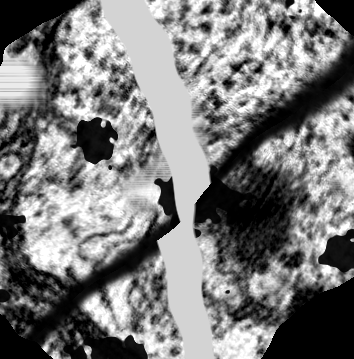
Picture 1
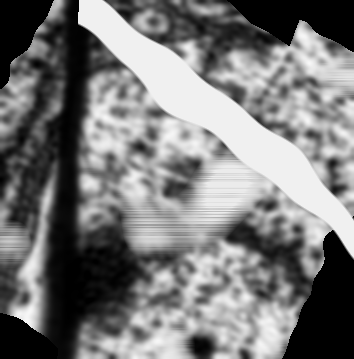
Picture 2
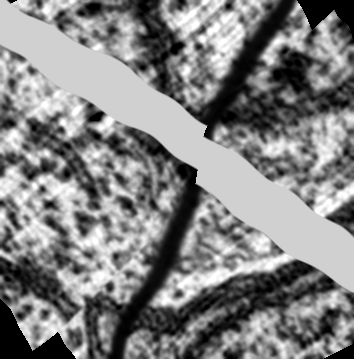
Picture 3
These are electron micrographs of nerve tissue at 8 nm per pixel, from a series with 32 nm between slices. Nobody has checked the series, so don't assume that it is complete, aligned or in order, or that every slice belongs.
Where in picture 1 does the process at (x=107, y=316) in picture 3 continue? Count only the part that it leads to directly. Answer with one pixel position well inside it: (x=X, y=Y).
(x=7, y=166)

